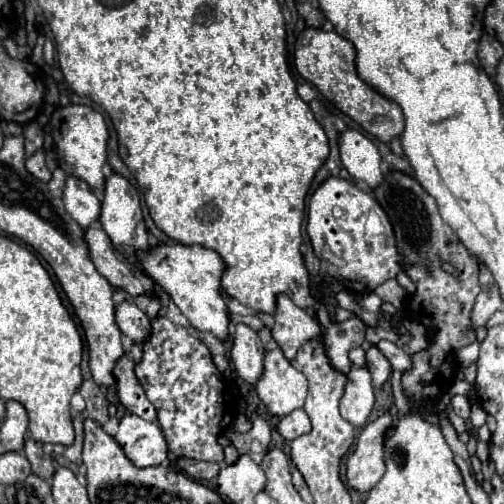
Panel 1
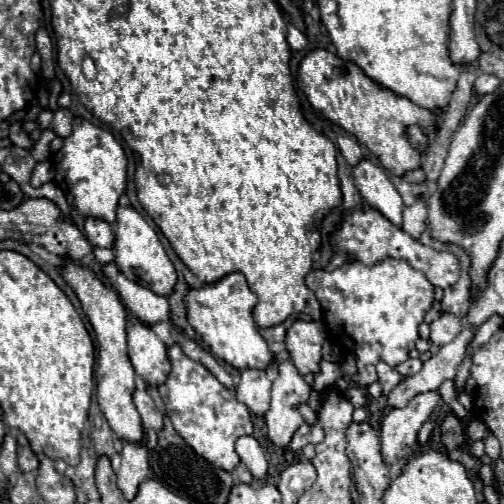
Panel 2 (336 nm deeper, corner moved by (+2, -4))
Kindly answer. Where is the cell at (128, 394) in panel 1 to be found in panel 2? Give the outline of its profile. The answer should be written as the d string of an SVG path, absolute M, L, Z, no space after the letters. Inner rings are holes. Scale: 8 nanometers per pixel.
M136 390L132 398L134 398L134 404L136 404L136 408L138 408L140 416L142 416L144 428L146 430L152 428L156 432L162 430L162 414L156 410L156 406L154 406L152 398L148 396L148 392L146 390Z

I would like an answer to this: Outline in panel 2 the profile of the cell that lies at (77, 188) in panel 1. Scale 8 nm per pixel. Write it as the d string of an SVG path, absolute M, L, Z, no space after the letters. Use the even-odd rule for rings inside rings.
M86 216L84 220L84 232L88 236L88 240L98 246L98 248L112 248L114 244L114 234L112 228L106 220L102 218L94 218L94 216Z

